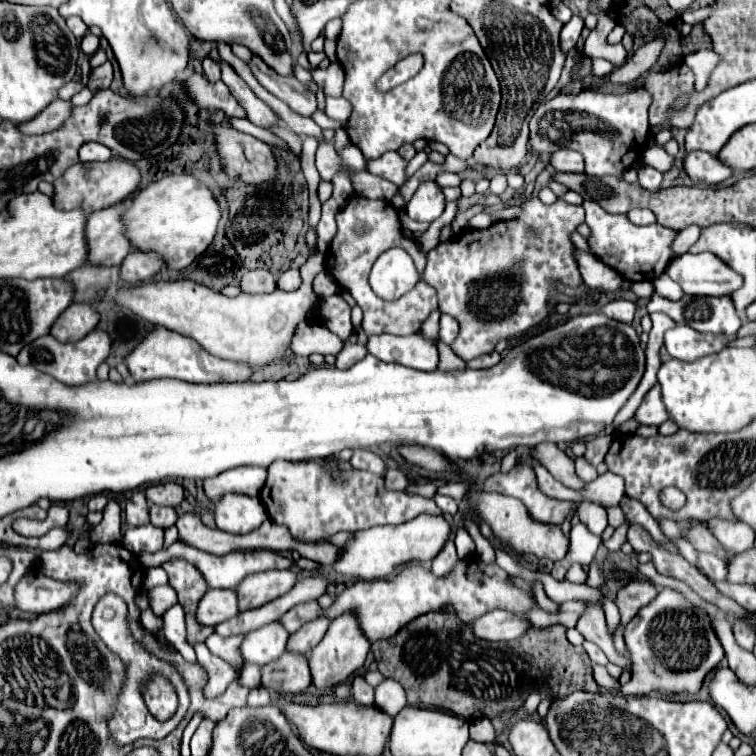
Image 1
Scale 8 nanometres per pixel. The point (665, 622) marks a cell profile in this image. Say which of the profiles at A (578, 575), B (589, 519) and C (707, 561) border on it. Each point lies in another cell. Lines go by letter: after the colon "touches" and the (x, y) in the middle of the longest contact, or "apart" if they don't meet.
A: apart
B: apart
C: apart

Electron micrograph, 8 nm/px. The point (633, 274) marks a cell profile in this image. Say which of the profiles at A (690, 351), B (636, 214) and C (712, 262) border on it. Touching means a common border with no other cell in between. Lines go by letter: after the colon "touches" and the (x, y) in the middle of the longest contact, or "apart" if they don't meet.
A: apart
B: touches (638, 224)
C: touches (668, 263)

